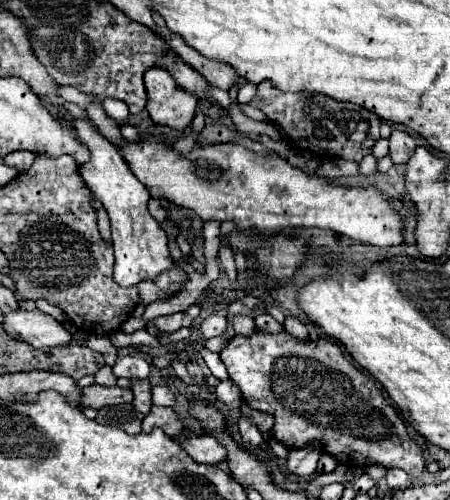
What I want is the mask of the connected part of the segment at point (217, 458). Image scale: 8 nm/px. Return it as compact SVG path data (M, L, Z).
M203 434L203 436L191 436L191 438L185 438L185 440L181 438L179 442L185 448L185 452L191 454L191 458L195 462L209 464L209 466L225 462L227 448L221 446L217 442L217 438L213 438L213 436L207 436L207 434Z

